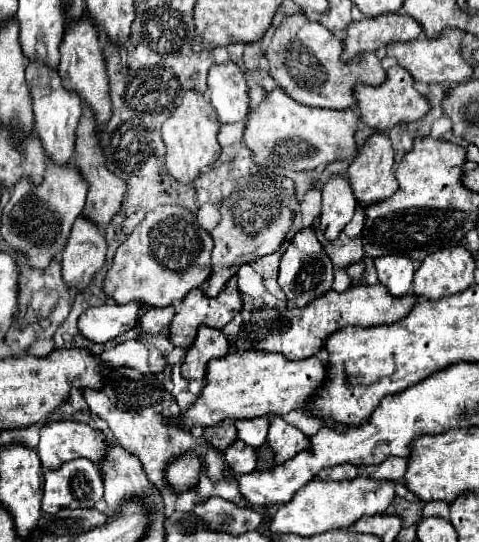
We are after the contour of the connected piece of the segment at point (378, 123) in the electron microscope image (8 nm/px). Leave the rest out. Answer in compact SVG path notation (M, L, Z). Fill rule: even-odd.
M393 66L387 70L387 80L385 84L373 88L373 86L365 86L365 84L359 84L355 86L355 96L357 96L357 102L359 102L359 112L361 112L361 122L377 132L385 132L385 130L391 130L399 124L409 124L409 122L417 122L421 120L423 116L429 114L431 110L431 104L429 100L419 94L415 90L415 82L411 78L411 74L403 68L403 66Z

